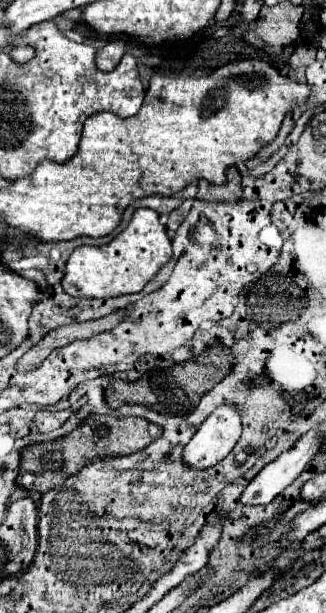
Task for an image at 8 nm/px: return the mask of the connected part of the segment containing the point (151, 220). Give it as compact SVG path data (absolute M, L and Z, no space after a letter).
M139 208L129 222L129 226L109 244L105 246L81 246L73 250L73 254L67 260L67 274L63 278L63 290L77 298L117 298L123 294L135 294L141 292L143 286L157 276L157 272L169 262L171 258L171 242L167 238L165 226L159 222L159 214L149 208Z

